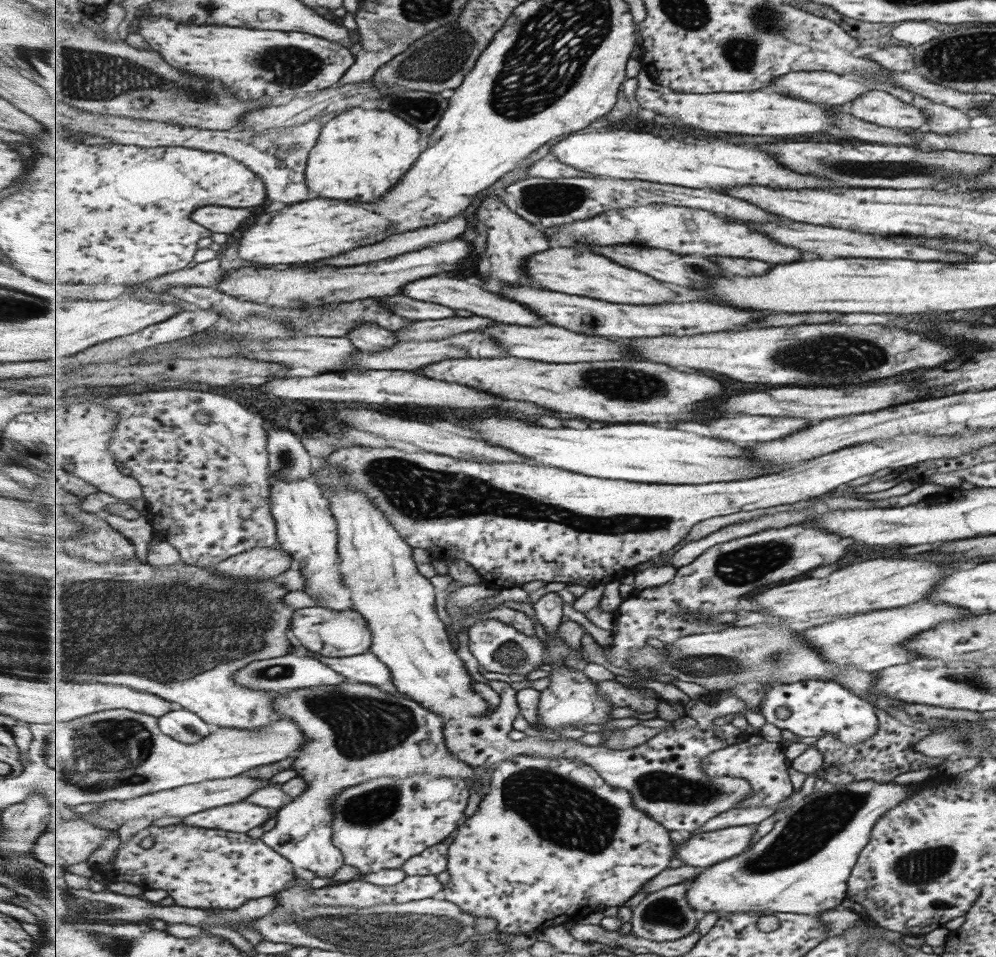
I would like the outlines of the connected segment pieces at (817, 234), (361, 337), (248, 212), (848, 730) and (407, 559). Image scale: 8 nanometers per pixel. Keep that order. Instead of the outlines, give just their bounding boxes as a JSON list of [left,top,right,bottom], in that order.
[[765,221,971,262],[347,324,399,352],[192,205,263,234],[759,680,877,747],[312,457,490,721]]

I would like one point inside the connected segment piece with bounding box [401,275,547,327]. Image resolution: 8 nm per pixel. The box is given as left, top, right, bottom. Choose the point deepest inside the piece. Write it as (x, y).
(464, 294)

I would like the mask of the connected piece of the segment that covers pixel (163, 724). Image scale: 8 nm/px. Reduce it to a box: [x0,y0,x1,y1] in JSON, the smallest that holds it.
[160,707,215,744]

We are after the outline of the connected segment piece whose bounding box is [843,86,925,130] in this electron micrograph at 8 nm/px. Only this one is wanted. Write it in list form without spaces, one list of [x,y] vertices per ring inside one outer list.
[[[872,86],[843,108],[851,116],[884,127],[915,130],[925,124],[921,109],[903,103],[888,92],[875,90]]]

